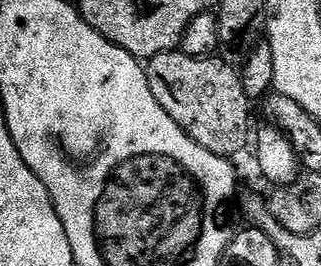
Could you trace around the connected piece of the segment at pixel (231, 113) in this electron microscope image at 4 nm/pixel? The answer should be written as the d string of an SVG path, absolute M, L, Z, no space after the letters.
M178 50L166 51L157 57L146 60L145 70L147 73L147 80L149 81L149 89L153 89L153 97L157 97L157 101L161 105L161 109L165 109L165 113L169 113L169 117L173 117L173 121L177 121L177 125L181 130L190 137L197 145L201 145L201 149L209 149L209 153L217 153L221 157L231 159L239 155L243 151L243 146L248 146L249 140L253 135L253 127L251 131L251 107L253 107L252 100L248 99L245 89L239 80L239 71L236 70L232 64L227 63L222 57L208 57L202 59L201 57L189 57L188 55L180 53Z

